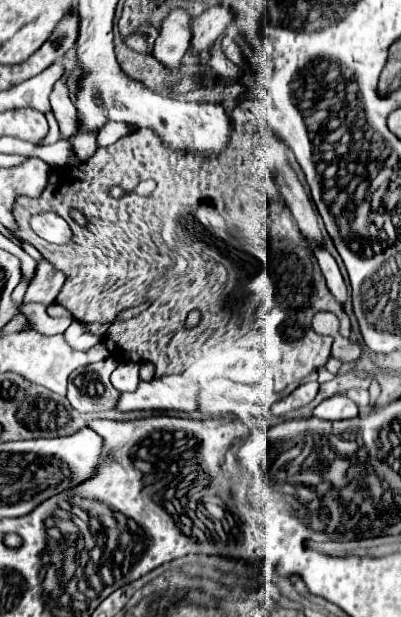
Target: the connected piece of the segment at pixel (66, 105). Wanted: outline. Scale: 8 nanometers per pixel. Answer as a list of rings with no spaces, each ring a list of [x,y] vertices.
[[[65,80],[57,82],[57,86],[53,88],[53,94],[49,96],[49,102],[51,102],[51,110],[55,114],[55,120],[59,124],[61,138],[71,142],[71,138],[75,138],[81,130],[77,130],[77,108],[75,108],[73,94],[67,88]]]

